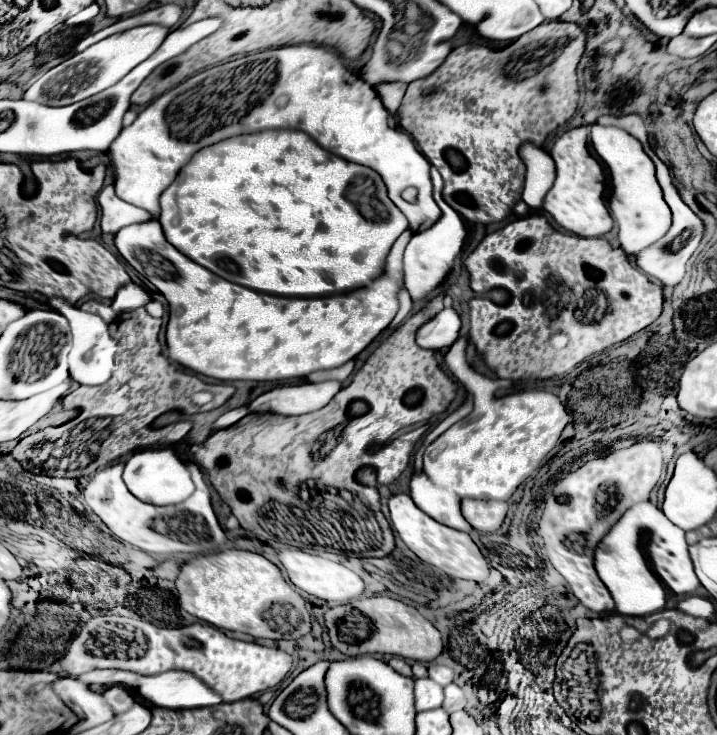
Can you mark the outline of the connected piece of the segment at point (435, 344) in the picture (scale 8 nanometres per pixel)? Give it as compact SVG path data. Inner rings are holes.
M443 308L417 330L417 344L421 348L443 350L459 338L461 318L453 308Z

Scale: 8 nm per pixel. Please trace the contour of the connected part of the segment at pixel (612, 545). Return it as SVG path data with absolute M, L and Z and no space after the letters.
M623 516L595 550L595 570L615 602L615 612L625 616L647 616L665 606L665 588L649 570L649 564L639 548L639 534L641 526L633 518Z

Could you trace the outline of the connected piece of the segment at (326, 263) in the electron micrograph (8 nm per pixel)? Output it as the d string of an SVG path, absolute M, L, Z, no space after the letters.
M265 130L199 150L161 194L161 226L179 252L229 282L277 296L311 298L351 292L383 276L387 254L409 222L389 200L375 170L323 150L299 130Z

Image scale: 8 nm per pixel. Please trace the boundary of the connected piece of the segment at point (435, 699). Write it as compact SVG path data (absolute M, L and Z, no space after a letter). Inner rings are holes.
M419 678L415 680L415 708L421 710L433 710L443 704L443 688L435 684L431 678Z

